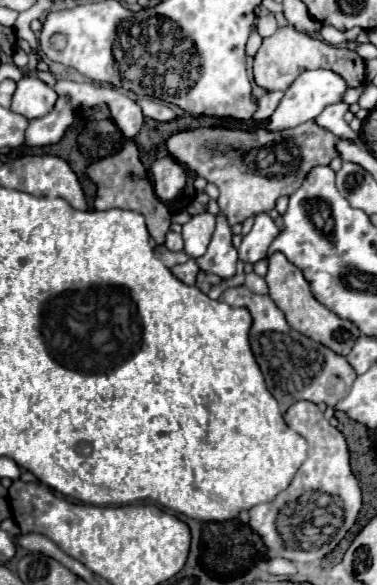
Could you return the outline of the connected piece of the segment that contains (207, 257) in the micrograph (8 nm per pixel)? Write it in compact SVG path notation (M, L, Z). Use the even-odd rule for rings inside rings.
M222 212L216 214L216 232L208 246L208 252L202 258L198 258L196 262L198 262L200 270L216 274L224 280L236 276L238 252L232 248L232 232L230 232L228 220Z

